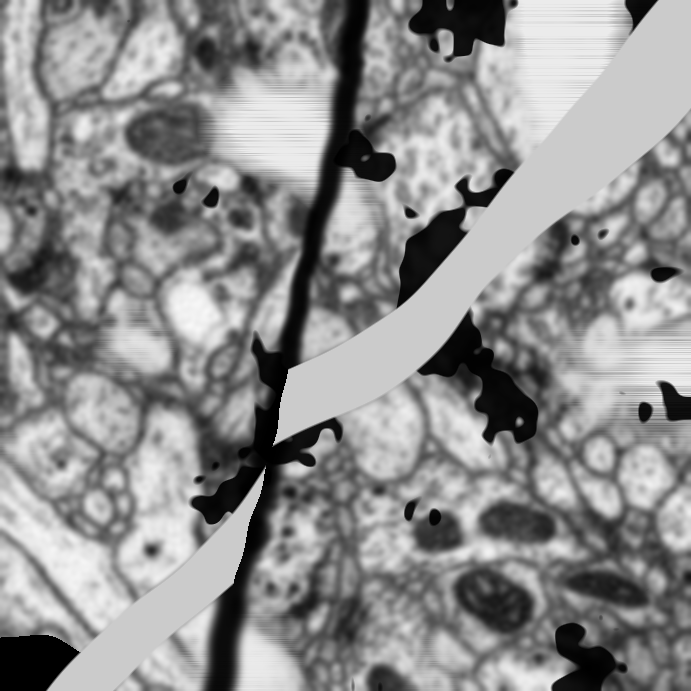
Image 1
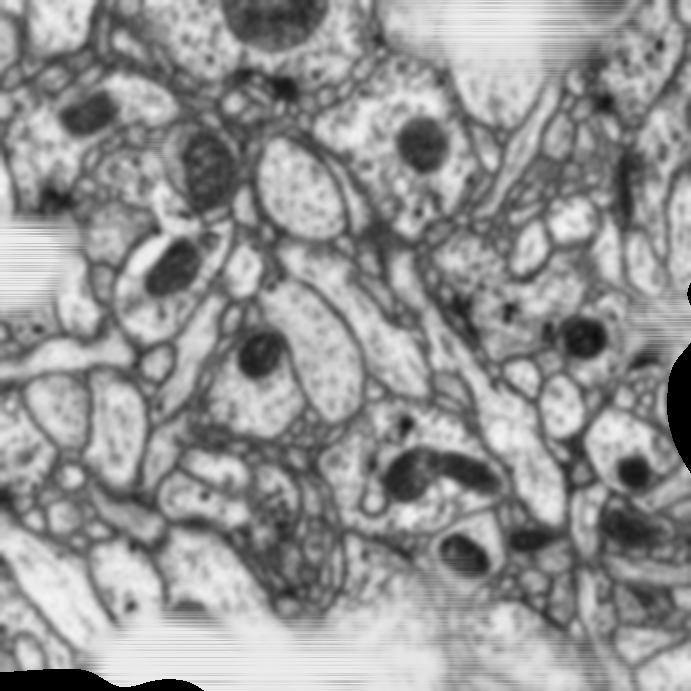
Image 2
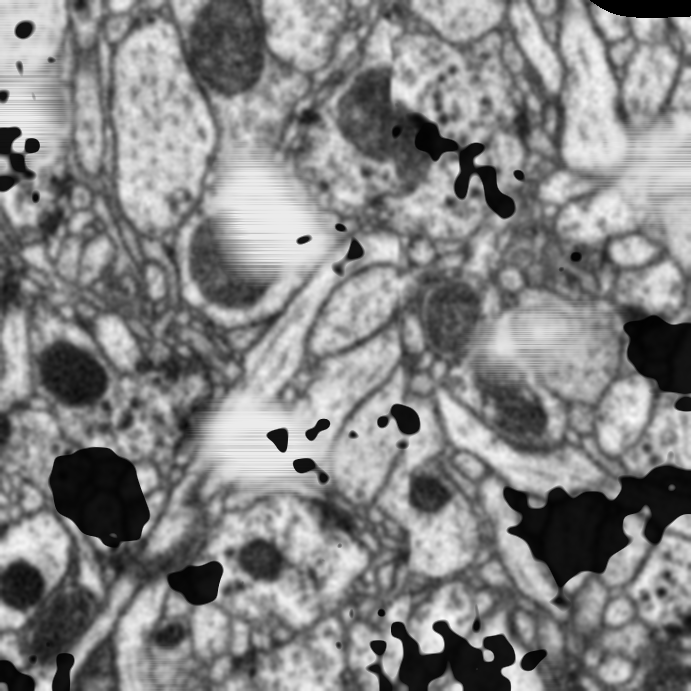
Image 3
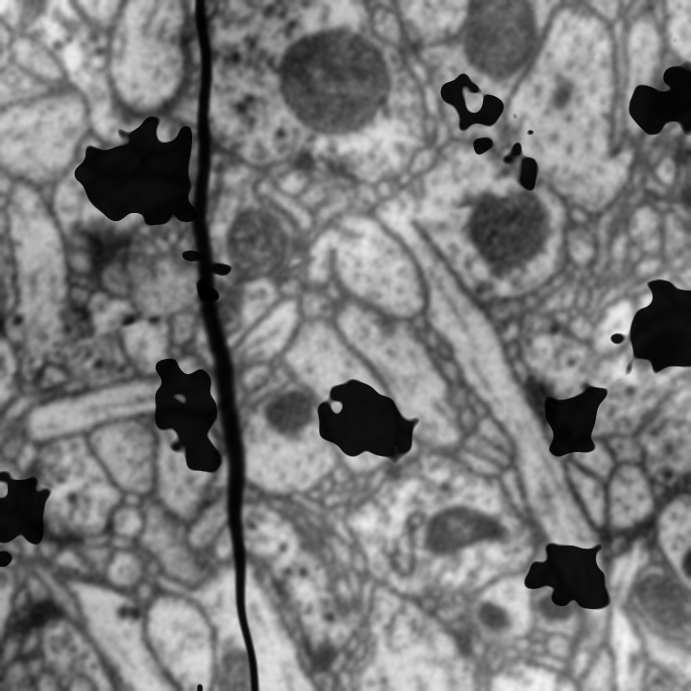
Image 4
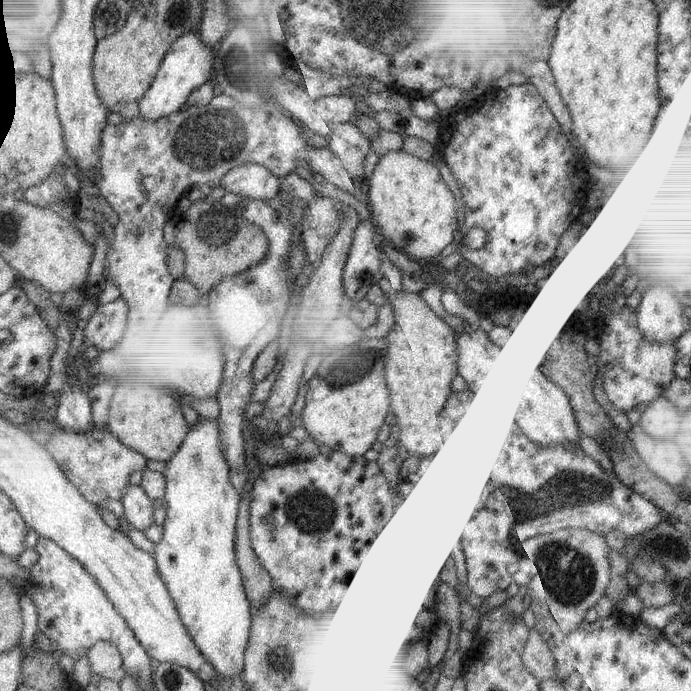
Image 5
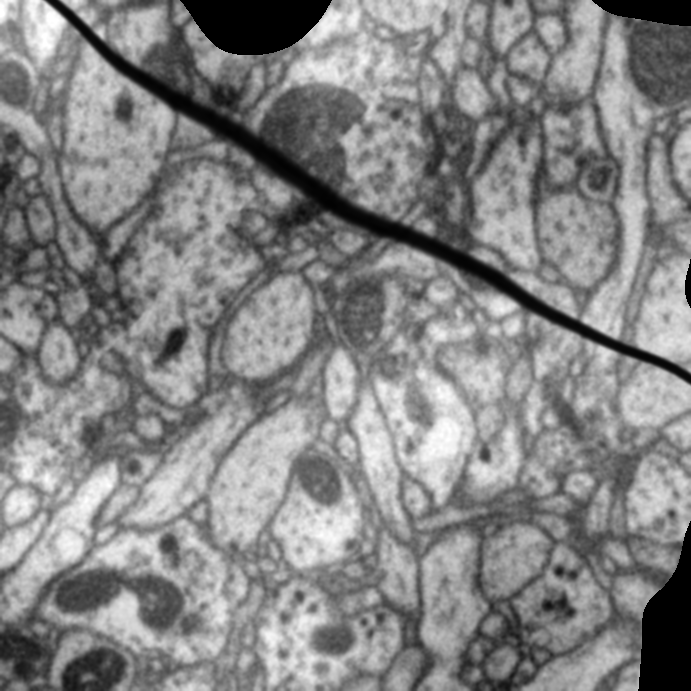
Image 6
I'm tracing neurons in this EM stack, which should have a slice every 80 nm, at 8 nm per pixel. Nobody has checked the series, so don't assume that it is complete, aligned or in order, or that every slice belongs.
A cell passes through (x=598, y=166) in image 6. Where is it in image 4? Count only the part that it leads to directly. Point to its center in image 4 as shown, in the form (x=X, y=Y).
(x=27, y=52)

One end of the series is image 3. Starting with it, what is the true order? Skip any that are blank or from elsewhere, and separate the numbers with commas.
3, 4, 2, 6, 1, 5

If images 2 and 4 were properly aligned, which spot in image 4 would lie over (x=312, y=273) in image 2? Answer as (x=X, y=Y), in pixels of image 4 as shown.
(x=384, y=349)

